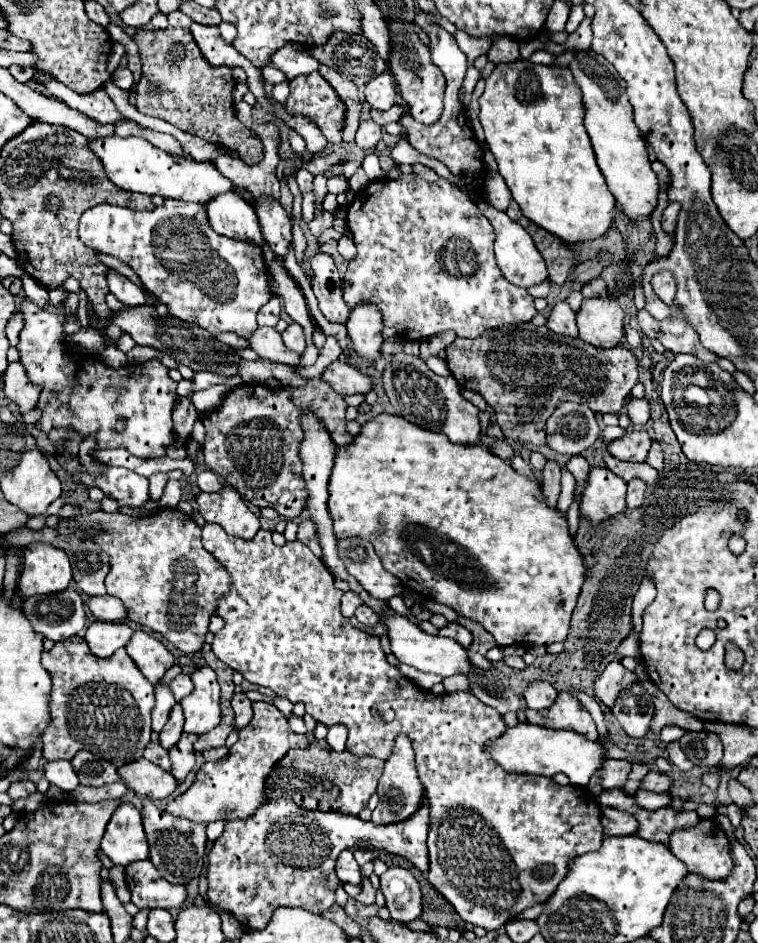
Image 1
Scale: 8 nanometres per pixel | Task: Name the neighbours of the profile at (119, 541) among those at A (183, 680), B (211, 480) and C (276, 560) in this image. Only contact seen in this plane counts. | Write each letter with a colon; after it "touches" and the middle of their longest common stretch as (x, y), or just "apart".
A: apart
B: apart
C: touches (221, 564)

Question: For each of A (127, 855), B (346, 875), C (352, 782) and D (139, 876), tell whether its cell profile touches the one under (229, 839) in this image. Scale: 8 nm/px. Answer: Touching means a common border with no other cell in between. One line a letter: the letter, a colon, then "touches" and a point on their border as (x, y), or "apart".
A: apart
B: touches (335, 863)
C: touches (312, 810)
D: apart

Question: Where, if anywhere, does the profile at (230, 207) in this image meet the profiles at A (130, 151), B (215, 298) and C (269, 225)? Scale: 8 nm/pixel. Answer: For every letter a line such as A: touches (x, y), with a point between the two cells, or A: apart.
A: touches (219, 195)
B: touches (224, 234)
C: touches (260, 226)

